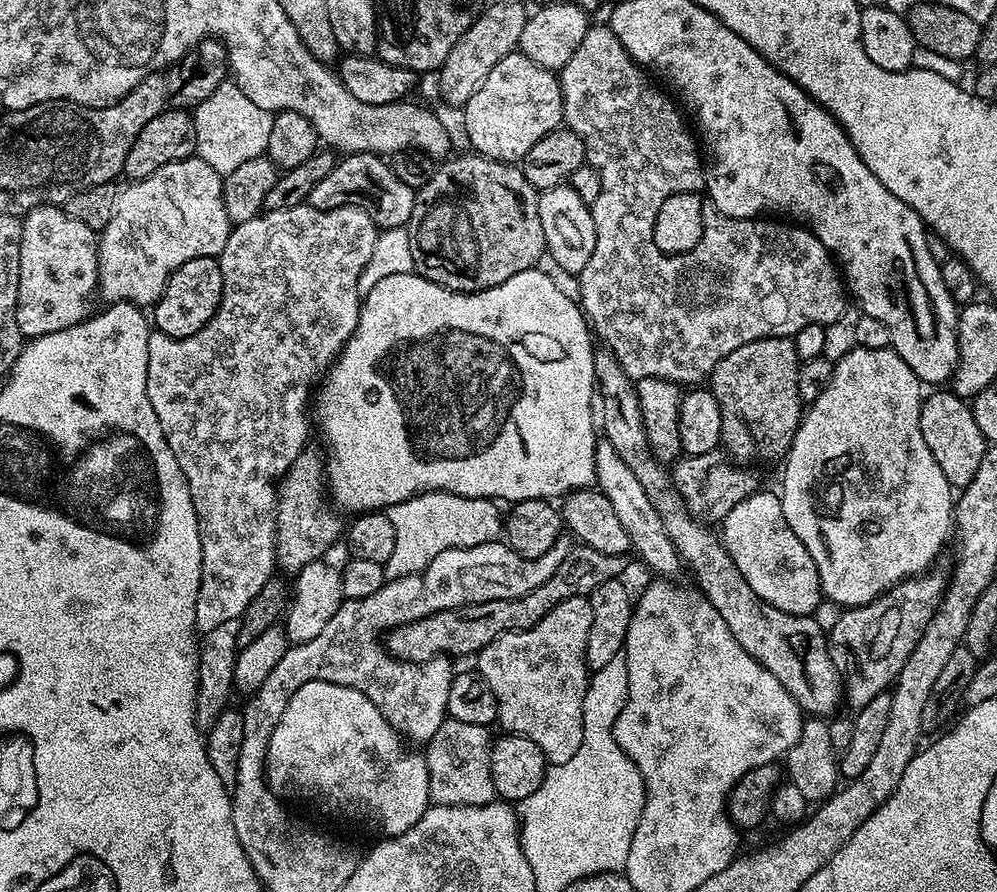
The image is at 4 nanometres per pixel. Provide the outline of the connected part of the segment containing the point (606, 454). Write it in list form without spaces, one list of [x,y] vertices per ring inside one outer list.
[[[600,438],[596,441],[596,479],[595,487],[606,498],[610,498],[610,506],[614,506],[614,514],[618,514],[618,522],[626,529],[626,534],[630,534],[632,543],[631,551],[640,555],[640,560],[649,568],[656,572],[657,577],[668,578],[671,572],[681,571],[682,561],[674,542],[670,542],[670,534],[666,534],[666,526],[658,514],[658,510],[650,502],[646,490],[634,478],[634,470],[618,458],[618,450],[610,446],[610,442]]]

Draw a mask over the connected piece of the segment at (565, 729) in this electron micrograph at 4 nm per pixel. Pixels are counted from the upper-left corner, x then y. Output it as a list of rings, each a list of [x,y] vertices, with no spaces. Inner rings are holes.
[[[587,596],[566,598],[542,622],[530,626],[521,632],[507,632],[478,653],[480,665],[478,671],[482,679],[494,690],[498,724],[505,733],[513,736],[525,736],[542,750],[549,765],[570,762],[582,746],[582,702],[590,679],[590,669],[586,662],[586,638],[590,635],[592,611]]]

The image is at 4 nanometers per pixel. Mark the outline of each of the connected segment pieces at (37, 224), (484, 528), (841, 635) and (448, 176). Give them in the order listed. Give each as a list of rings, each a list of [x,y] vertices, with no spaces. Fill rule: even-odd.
[[[39,204],[37,208],[31,208],[25,212],[22,217],[22,242],[20,243],[20,261],[18,262],[18,302],[16,303],[16,317],[18,318],[18,330],[20,335],[25,338],[35,338],[54,334],[58,330],[66,330],[75,324],[81,324],[82,321],[89,319],[93,315],[92,296],[97,295],[98,285],[98,236],[97,233],[90,230],[90,226],[78,222],[78,218],[70,218],[64,213],[63,207],[54,204]]]
[[[422,492],[387,509],[394,522],[394,554],[385,562],[384,575],[397,580],[420,572],[432,557],[447,548],[469,548],[491,544],[502,536],[501,505],[495,500],[466,498],[449,492]]]
[[[933,566],[919,576],[911,576],[900,584],[895,584],[883,596],[857,608],[845,608],[830,628],[830,644],[833,649],[841,648],[852,659],[856,680],[843,681],[843,699],[859,710],[879,692],[889,691],[899,676],[906,658],[922,638],[930,622],[934,609],[947,588],[950,576],[940,566]]]
[[[467,154],[468,156],[456,156],[445,159],[437,167],[434,178],[426,182],[426,186],[418,189],[414,210],[407,222],[408,237],[410,238],[410,254],[414,258],[414,271],[418,276],[426,277],[443,288],[449,288],[452,292],[481,292],[487,288],[498,286],[506,282],[506,278],[514,278],[514,274],[525,272],[537,267],[541,262],[540,255],[545,255],[544,235],[542,234],[542,222],[538,218],[538,189],[530,182],[526,182],[523,167],[503,160],[491,160],[479,154]]]

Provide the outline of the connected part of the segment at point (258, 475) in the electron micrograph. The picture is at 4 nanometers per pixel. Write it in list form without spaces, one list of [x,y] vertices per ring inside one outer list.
[[[305,202],[290,210],[273,212],[265,210],[259,216],[250,218],[250,222],[235,225],[228,236],[226,246],[219,254],[220,269],[224,275],[224,289],[214,318],[210,318],[210,322],[206,322],[206,326],[202,326],[198,334],[186,338],[170,338],[155,330],[147,333],[146,394],[150,398],[150,406],[154,406],[154,414],[158,414],[158,422],[162,426],[162,434],[166,442],[170,450],[174,450],[174,458],[178,458],[178,466],[182,466],[182,474],[186,474],[186,482],[190,486],[190,498],[194,502],[194,514],[198,518],[198,530],[202,538],[202,582],[198,586],[196,603],[196,626],[201,633],[214,630],[214,626],[222,626],[222,622],[239,620],[246,606],[254,602],[254,594],[258,594],[258,590],[262,590],[262,586],[266,586],[266,582],[273,579],[274,569],[277,567],[277,487],[286,472],[290,470],[291,463],[309,443],[310,393],[323,381],[332,366],[332,361],[340,355],[346,342],[356,333],[362,303],[360,278],[362,280],[365,277],[366,262],[370,262],[370,254],[376,253],[377,235],[378,229],[370,214],[366,214],[364,208],[356,208],[352,204],[334,210],[318,210]]]

